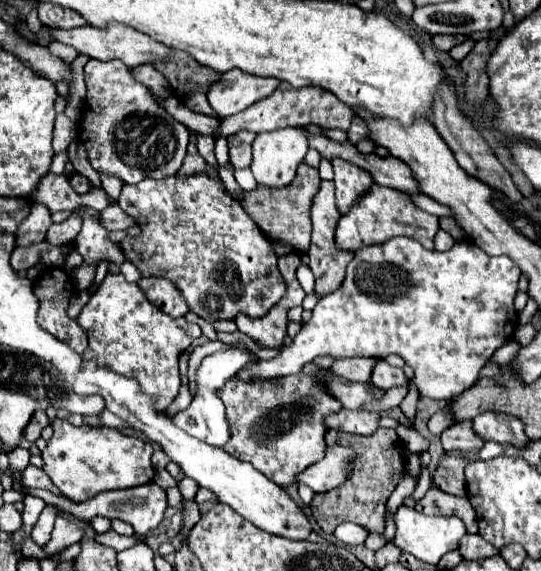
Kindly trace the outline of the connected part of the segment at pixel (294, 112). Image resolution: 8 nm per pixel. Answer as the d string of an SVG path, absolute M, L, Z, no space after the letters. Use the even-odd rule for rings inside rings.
M281 82L271 96L251 104L247 110L239 112L239 114L221 118L219 128L215 132L215 138L227 138L239 130L251 130L251 132L259 134L259 132L269 132L269 130L287 128L287 126L305 126L307 122L313 122L321 128L343 128L343 130L347 130L351 118L353 118L351 108L347 108L333 92L319 88L319 86L305 86L305 88L295 90L291 84Z

